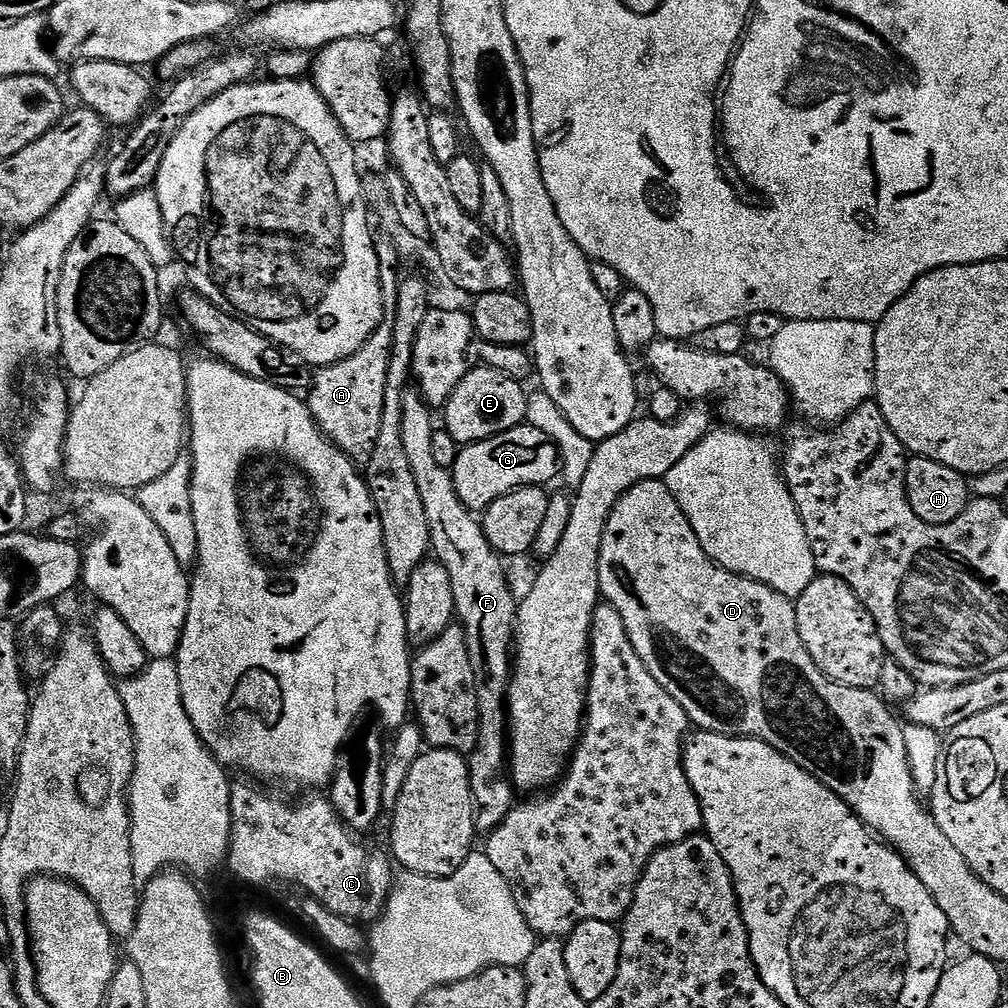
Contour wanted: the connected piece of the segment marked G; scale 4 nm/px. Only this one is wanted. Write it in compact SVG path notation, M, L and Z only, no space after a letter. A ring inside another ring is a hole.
M527 422L518 425L514 430L506 430L489 440L483 440L477 444L469 444L461 447L456 464L452 469L454 486L458 490L458 498L466 507L471 508L473 513L483 513L485 508L502 498L508 492L513 492L515 488L530 488L533 486L548 486L552 479L561 475L561 464L559 450L554 441L540 429Z

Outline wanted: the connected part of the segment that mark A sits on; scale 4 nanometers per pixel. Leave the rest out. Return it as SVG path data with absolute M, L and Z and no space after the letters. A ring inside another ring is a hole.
M379 324L374 334L345 360L315 369L306 403L321 432L357 466L367 466L382 426L382 402L386 400L386 369L390 366L392 326Z

